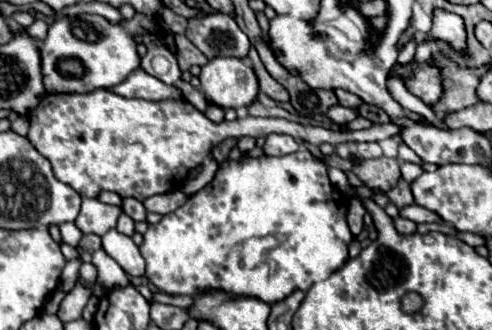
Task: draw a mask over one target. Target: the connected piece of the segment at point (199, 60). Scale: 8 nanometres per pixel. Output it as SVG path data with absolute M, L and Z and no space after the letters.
M175 36L175 44L177 44L177 60L181 70L189 70L193 64L207 64L207 58L185 38L185 36Z

